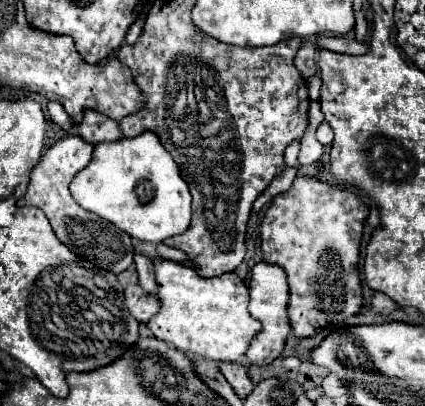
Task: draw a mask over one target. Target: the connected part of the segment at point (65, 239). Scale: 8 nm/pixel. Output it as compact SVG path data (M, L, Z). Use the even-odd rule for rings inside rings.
M67 136L59 142L55 142L41 162L33 168L31 172L31 182L27 188L27 194L17 202L17 206L37 206L43 210L47 216L49 224L53 226L53 232L57 238L79 258L89 260L91 264L109 270L113 274L121 274L133 264L133 246L131 246L131 236L119 230L115 224L99 218L97 214L81 208L73 196L69 194L69 182L73 176L83 170L91 162L91 152L93 144L85 142L79 136Z

